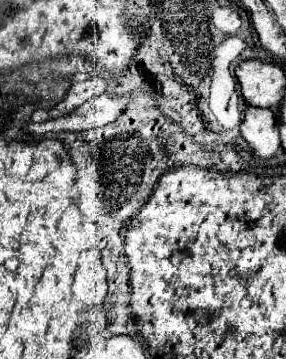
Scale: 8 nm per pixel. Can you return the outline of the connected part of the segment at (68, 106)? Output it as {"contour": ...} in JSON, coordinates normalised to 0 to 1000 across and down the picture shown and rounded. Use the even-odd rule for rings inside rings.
{"contour":[[[325,214],[325,220],[311,220],[311,226],[290,226],[290,231],[248,226],[248,237],[241,237],[227,270],[206,281],[206,292],[192,292],[192,298],[178,298],[178,304],[129,304],[129,309],[108,320],[108,343],[143,343],[143,337],[164,337],[164,331],[178,331],[178,326],[234,320],[241,309],[255,309],[262,298],[276,298],[276,292],[297,287],[304,276],[367,259],[367,248],[374,248],[374,231],[367,231],[367,220],[353,220],[353,214]]]}

